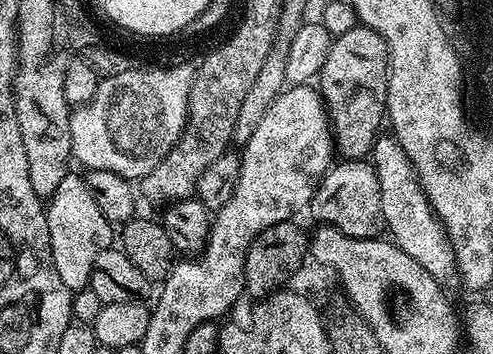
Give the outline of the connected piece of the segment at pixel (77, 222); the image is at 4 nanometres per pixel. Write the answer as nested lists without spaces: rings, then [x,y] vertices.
[[[72,171],[57,183],[57,191],[46,202],[47,222],[49,223],[49,243],[53,267],[57,267],[57,275],[61,283],[69,290],[86,289],[91,284],[91,272],[97,255],[105,248],[111,237],[112,222],[101,215],[101,207],[93,200],[86,180]]]

